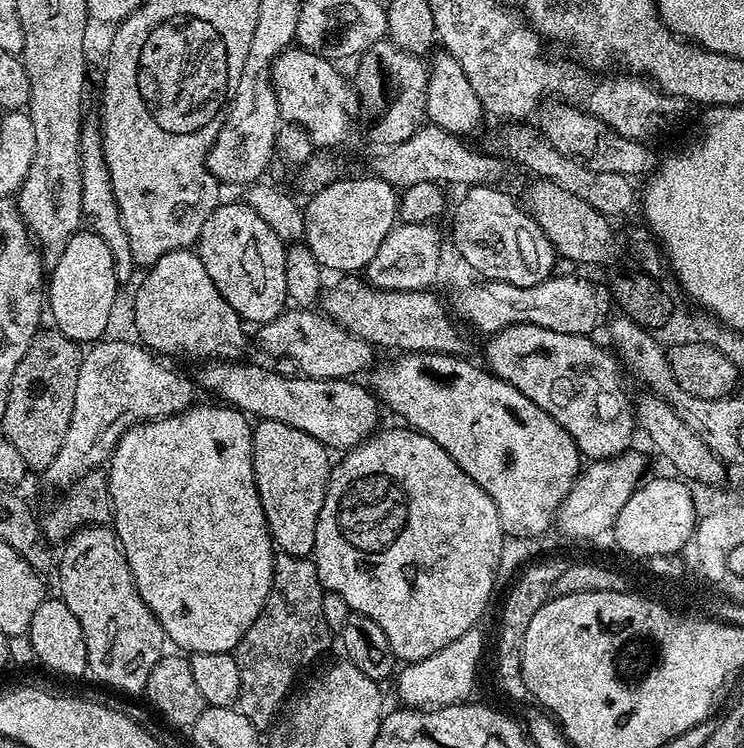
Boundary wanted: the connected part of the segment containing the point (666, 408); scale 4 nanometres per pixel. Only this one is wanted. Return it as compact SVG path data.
M645 391L643 395L634 400L639 431L648 435L649 442L681 472L677 473L685 481L697 480L700 484L722 483L726 471L724 461L712 453L710 446L706 446L706 442L702 442L702 438L698 438L698 434L694 434L694 430L690 430L686 422L682 422L682 418L678 418L675 410L662 397L649 391Z

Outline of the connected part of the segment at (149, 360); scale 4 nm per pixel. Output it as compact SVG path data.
M103 338L95 341L92 348L80 357L78 370L78 386L74 389L74 414L70 414L70 430L66 430L66 439L62 442L62 450L58 450L58 458L45 468L42 479L52 488L67 490L73 480L80 480L87 472L107 465L112 459L112 451L118 446L122 434L126 434L136 424L146 420L159 420L161 416L173 416L175 412L184 412L197 403L198 388L184 376L179 376L172 368L167 368L143 343L110 342Z

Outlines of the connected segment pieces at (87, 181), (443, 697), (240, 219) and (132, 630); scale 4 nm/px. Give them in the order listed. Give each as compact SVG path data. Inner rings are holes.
M84 126L80 134L80 165L82 166L82 210L84 220L91 231L97 232L110 246L110 254L114 258L114 274L117 285L127 285L134 265L130 254L130 238L126 238L126 230L122 224L122 214L118 210L118 202L114 198L114 186L110 182L110 170L104 157L104 137L99 127Z
M477 627L471 628L449 646L428 658L411 661L397 673L396 690L405 707L440 708L467 701L476 682L478 664L484 652L484 636Z
M222 202L214 210L214 214L206 218L206 226L202 226L202 234L198 241L198 255L202 258L202 266L206 266L206 274L210 274L210 282L214 282L218 294L222 294L222 298L226 298L230 306L234 306L241 320L249 325L259 326L270 323L285 311L289 303L285 241L280 240L278 234L274 234L274 230L270 230L270 226L266 226L262 218L258 218L258 214L254 214L254 210L250 210L246 202Z
M89 526L76 529L63 548L64 557L58 560L58 596L70 606L74 618L78 618L78 626L82 626L88 672L120 692L143 693L150 670L165 655L166 637L158 618L142 602L142 594L138 594L119 538L111 527Z

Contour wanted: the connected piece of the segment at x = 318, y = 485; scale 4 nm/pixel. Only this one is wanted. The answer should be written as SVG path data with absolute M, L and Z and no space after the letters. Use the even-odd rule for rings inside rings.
M255 421L252 430L252 465L256 489L266 514L268 533L280 552L291 556L312 556L318 514L322 514L328 477L333 470L330 460L328 464L328 456L329 449L310 438L310 434L294 430L294 426L286 426L286 422Z

